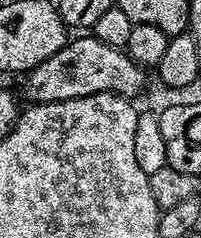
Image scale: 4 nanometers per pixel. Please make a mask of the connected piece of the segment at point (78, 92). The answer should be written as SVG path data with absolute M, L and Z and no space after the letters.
M80 34L77 38L69 39L68 43L58 50L58 54L50 54L46 62L34 66L23 77L24 92L27 98L34 104L49 104L50 102L66 102L70 98L86 98L86 94L98 94L99 92L117 92L120 96L136 98L136 95L144 88L145 69L129 58L123 47L111 48L100 40L95 40L92 34Z

